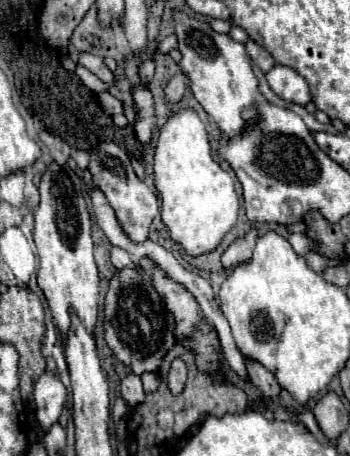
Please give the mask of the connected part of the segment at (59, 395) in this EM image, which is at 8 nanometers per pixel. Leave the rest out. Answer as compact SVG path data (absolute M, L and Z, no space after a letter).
M42 374L34 386L38 436L42 438L48 428L58 422L66 404L66 386L50 374Z

